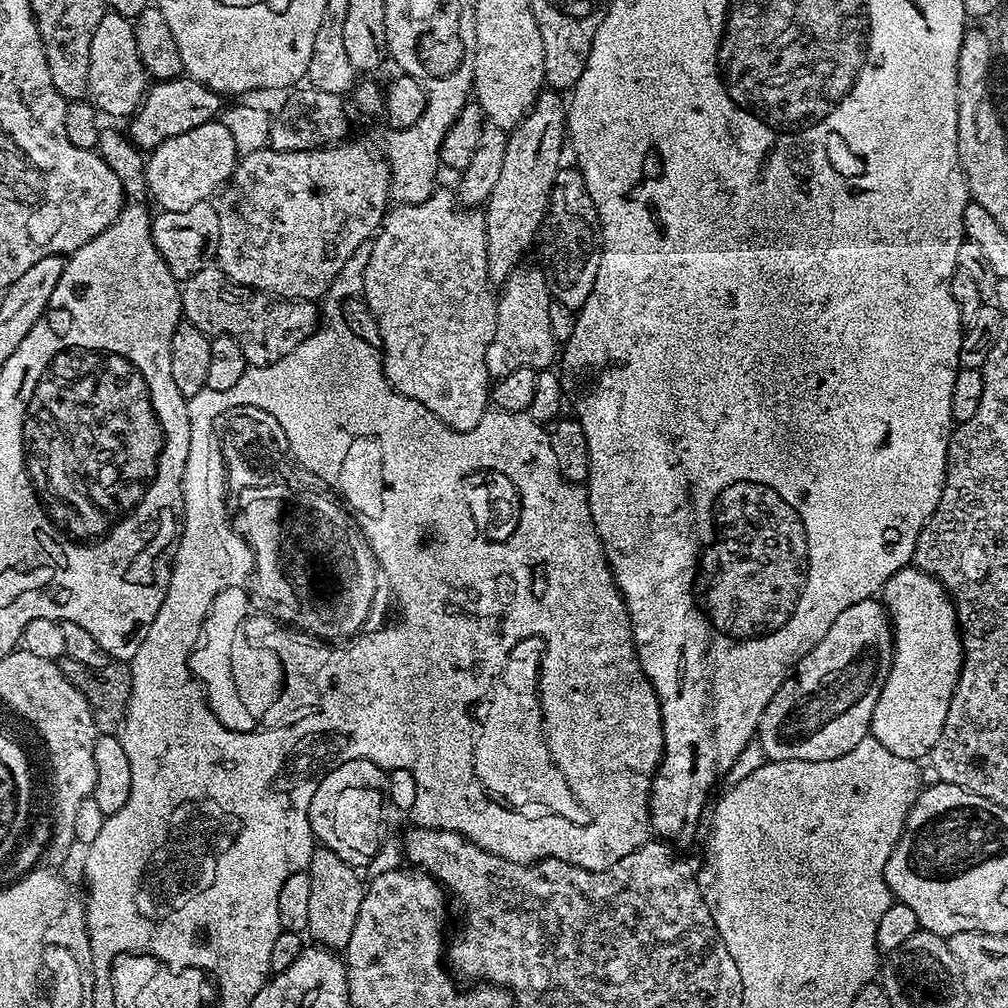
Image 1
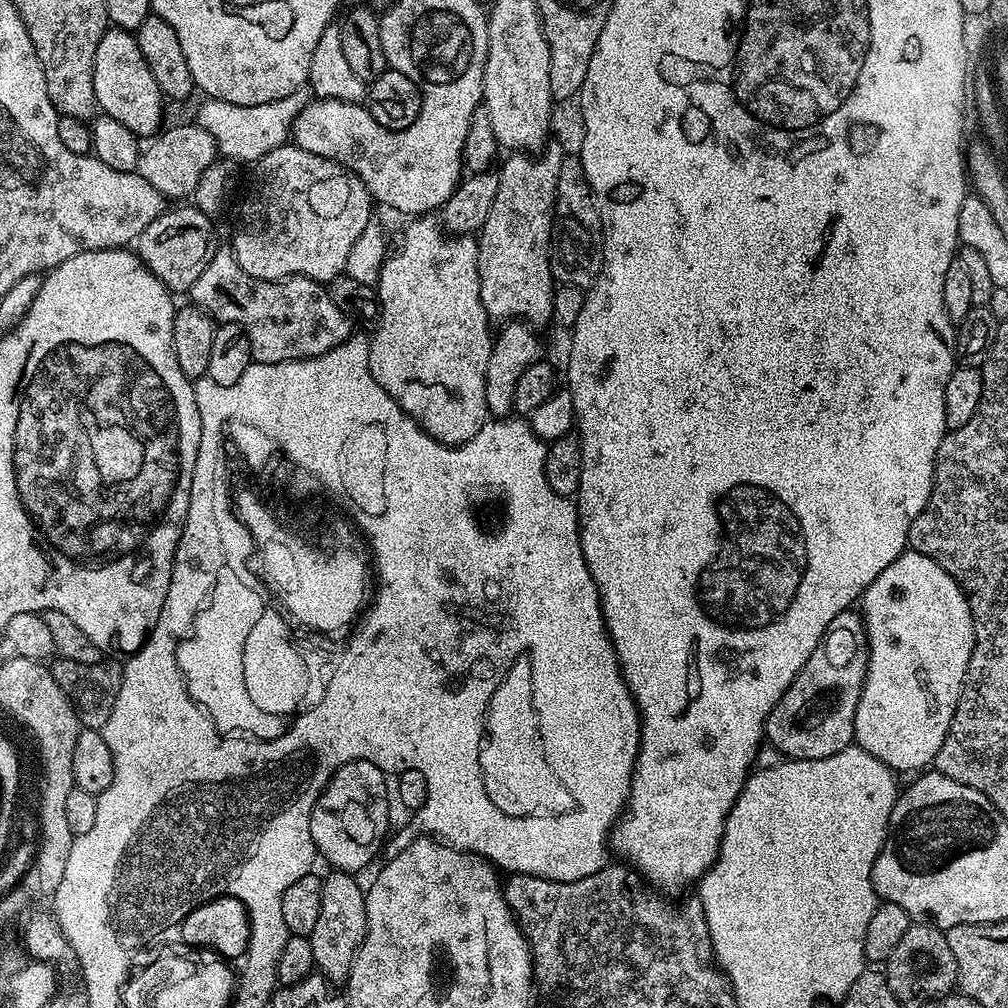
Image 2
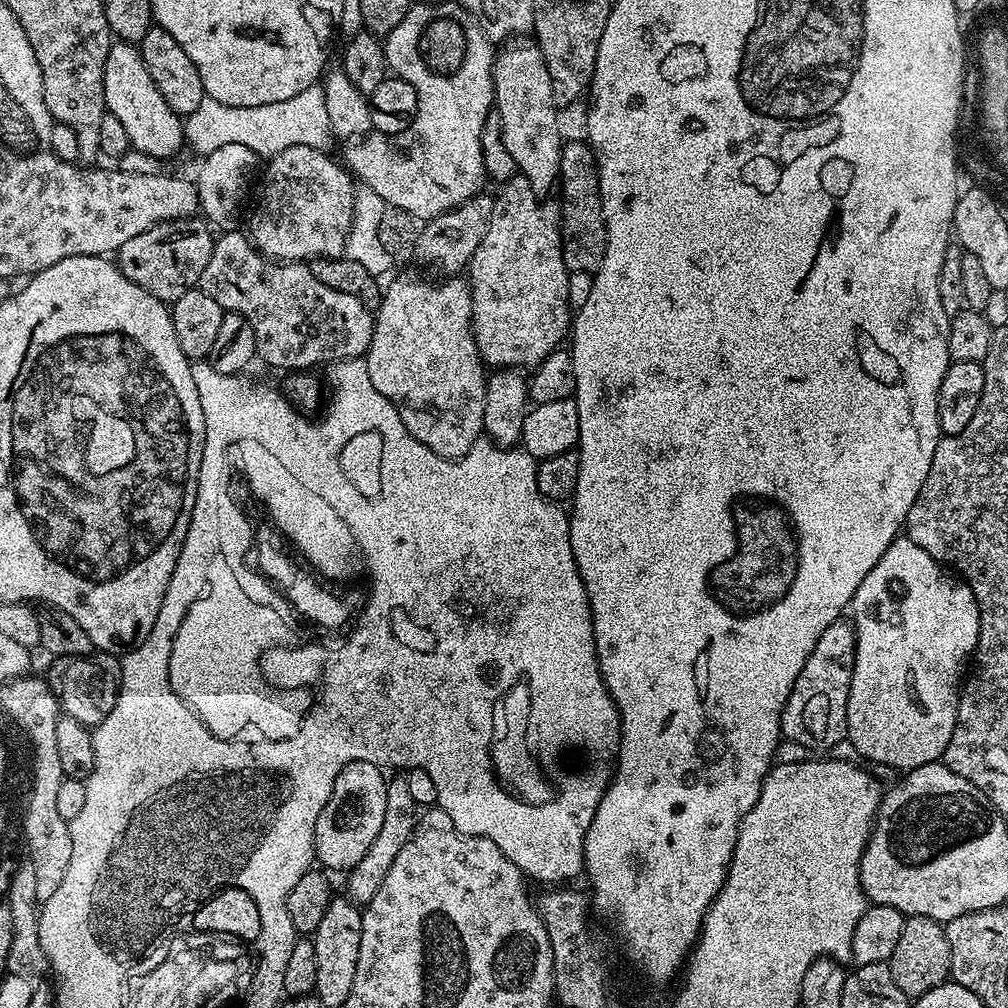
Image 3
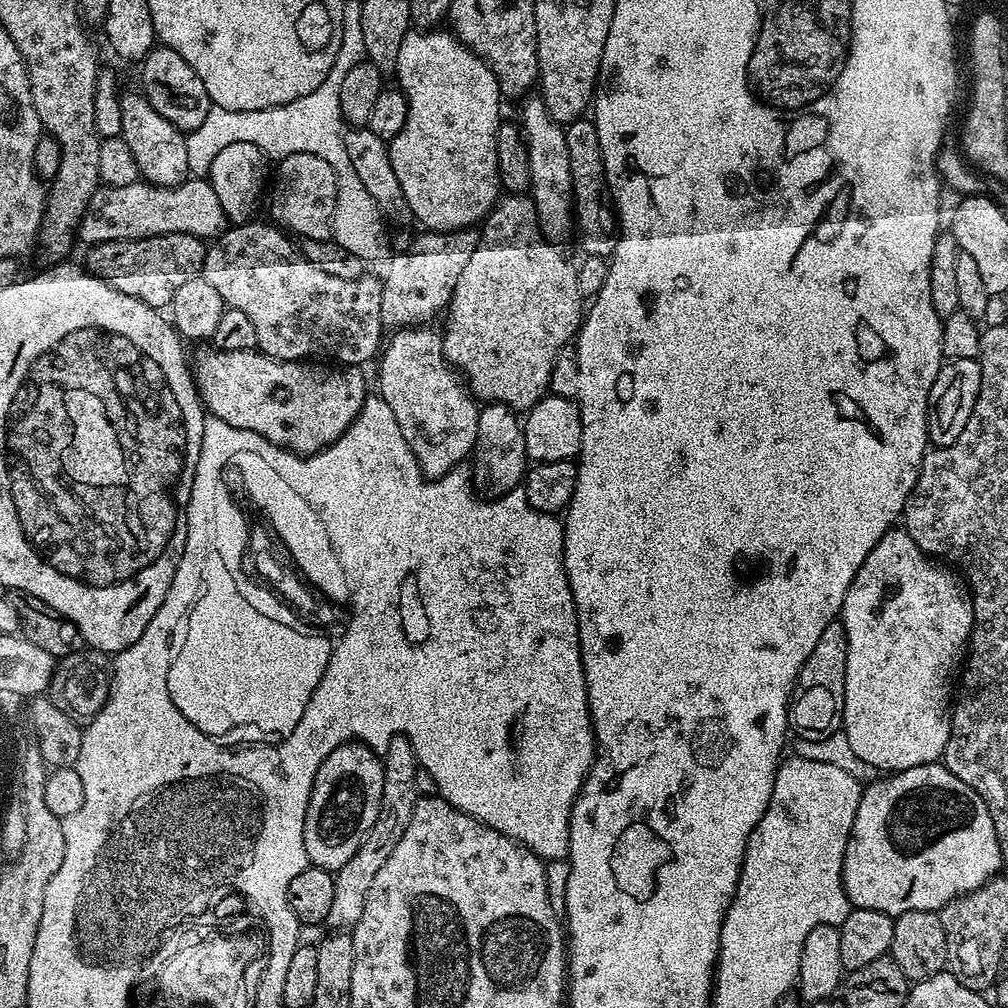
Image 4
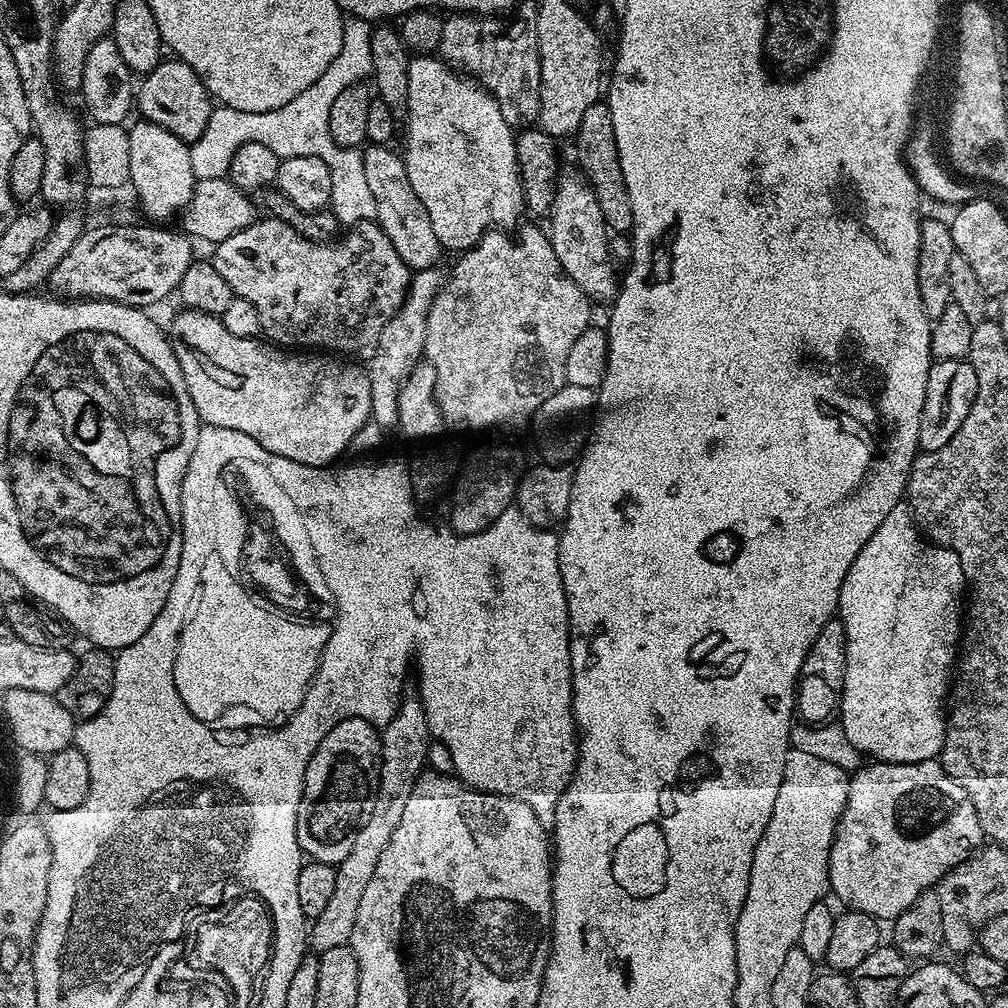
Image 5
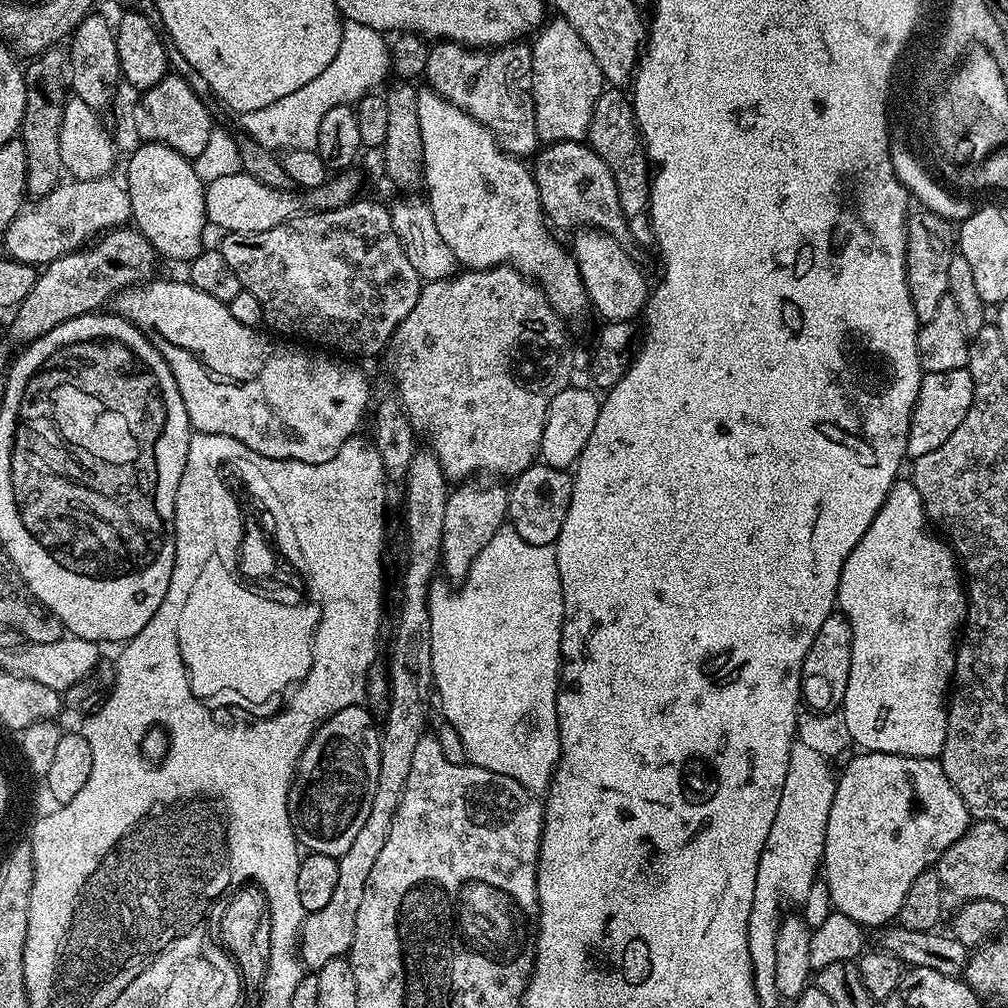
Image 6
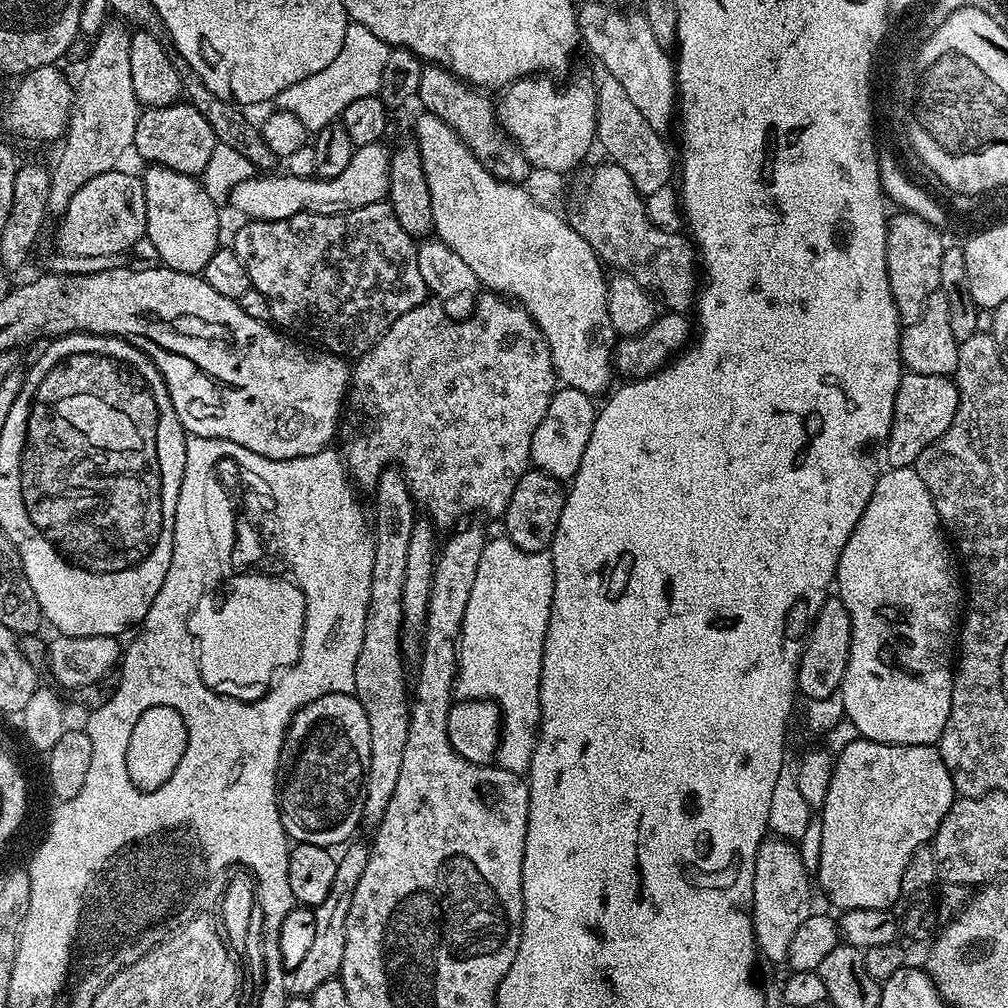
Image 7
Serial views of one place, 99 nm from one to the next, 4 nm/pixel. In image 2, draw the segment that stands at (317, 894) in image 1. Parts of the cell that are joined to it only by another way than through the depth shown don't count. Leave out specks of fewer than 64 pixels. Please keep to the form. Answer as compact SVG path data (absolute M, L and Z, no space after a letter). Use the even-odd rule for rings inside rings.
M332 870L329 871L329 876L326 875L323 877L322 880L322 906L318 910L318 922L314 925L314 930L312 931L311 936L308 937L308 941L310 942L310 946L314 946L314 962L316 963L315 971L319 973L319 975L323 976L324 979L331 982L334 986L344 986L347 985L348 979L350 978L350 970L354 966L354 958L358 954L358 950L362 946L362 942L364 941L364 935L366 934L366 902L364 901L364 893L365 889L362 887L360 888L360 884L355 875L350 872L341 872L339 870Z

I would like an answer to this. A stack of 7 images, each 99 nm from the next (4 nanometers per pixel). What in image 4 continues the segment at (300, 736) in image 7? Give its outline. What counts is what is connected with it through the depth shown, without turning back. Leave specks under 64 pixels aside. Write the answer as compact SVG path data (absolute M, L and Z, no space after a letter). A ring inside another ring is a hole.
M359 742L339 744L322 762L318 774L314 778L314 786L310 794L310 806L306 810L304 823L304 841L308 863L314 868L325 868L327 872L336 873L350 858L354 858L354 850L362 846L366 834L374 826L378 818L378 810L382 802L382 786L384 785L384 761L372 748Z

